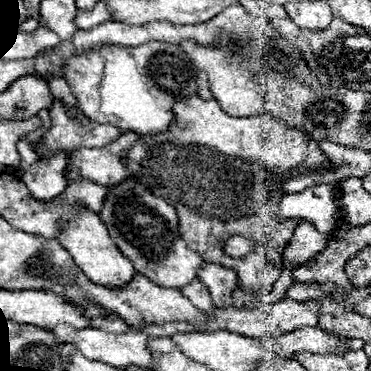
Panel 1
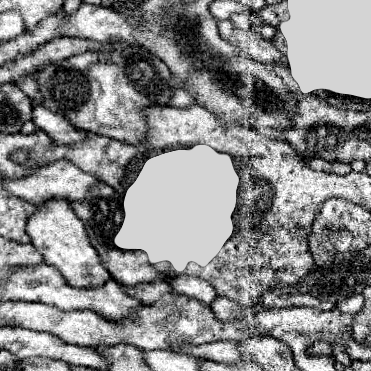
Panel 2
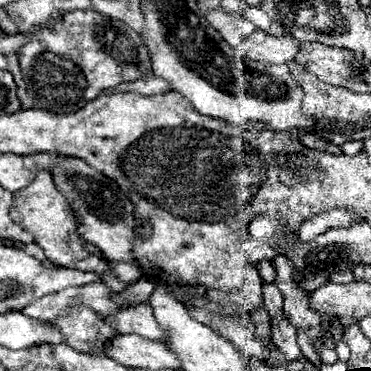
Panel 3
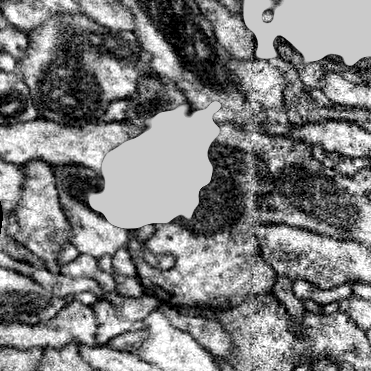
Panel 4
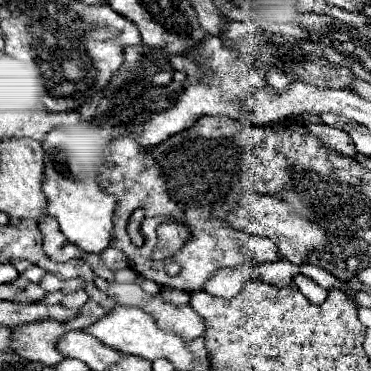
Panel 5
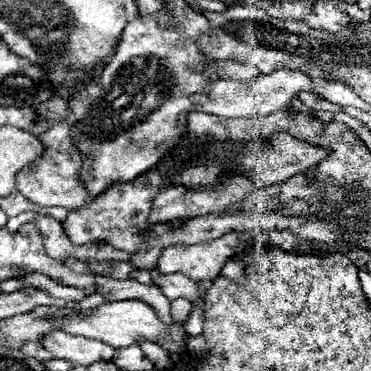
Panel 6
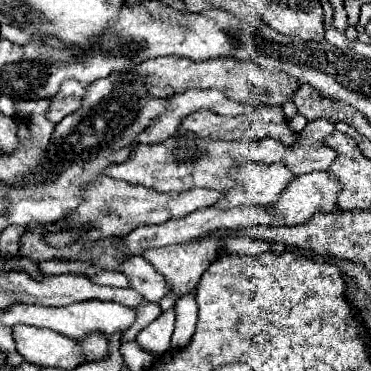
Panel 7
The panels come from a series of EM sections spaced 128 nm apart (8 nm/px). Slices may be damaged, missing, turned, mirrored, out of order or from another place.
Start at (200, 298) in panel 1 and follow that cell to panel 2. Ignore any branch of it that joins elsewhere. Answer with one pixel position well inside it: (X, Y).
(151, 294)

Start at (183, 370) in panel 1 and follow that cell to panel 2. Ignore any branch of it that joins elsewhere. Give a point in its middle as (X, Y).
(127, 363)

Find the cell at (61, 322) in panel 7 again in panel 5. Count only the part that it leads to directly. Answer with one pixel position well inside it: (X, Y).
(133, 331)

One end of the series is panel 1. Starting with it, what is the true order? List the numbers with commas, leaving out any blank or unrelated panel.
1, 2, 3, 4, 5, 6, 7

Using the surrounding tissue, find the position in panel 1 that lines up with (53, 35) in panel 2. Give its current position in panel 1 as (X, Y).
(64, 20)

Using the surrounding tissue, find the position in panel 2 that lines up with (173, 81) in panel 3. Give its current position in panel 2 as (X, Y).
(181, 92)

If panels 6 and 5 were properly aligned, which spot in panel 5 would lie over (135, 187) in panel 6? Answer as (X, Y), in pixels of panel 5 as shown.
(126, 190)

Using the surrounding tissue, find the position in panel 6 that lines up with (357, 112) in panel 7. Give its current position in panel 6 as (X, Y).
(363, 100)

